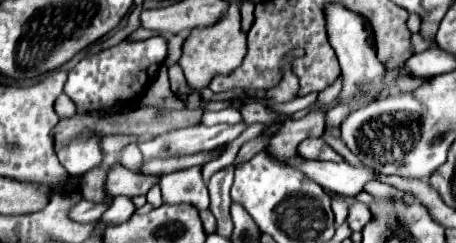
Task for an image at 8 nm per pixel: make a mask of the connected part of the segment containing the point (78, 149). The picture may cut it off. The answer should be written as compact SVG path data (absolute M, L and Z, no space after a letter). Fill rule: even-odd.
M98 136L88 140L76 140L64 150L62 166L68 170L70 176L82 176L90 168L102 162L102 150L98 146Z

